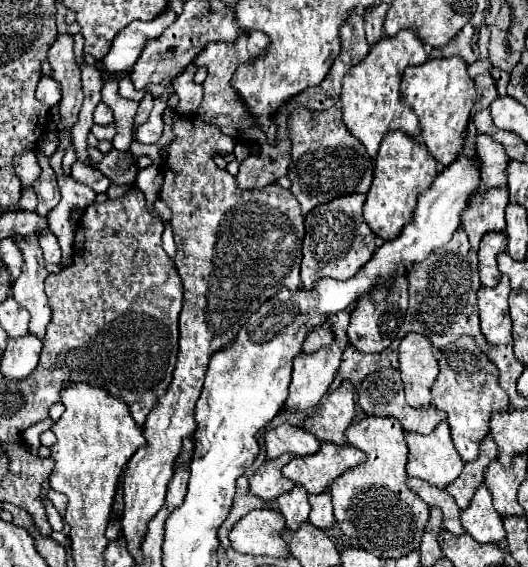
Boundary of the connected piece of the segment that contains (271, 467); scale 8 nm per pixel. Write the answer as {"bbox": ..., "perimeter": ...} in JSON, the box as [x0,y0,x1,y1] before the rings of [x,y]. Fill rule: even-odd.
{"bbox":[248,454,294,500],"perimeter":[[[282,454],[274,460],[266,460],[248,480],[250,480],[250,492],[262,500],[276,500],[282,492],[290,490],[294,486],[292,480],[282,476],[282,466],[292,460],[290,454]]]}

